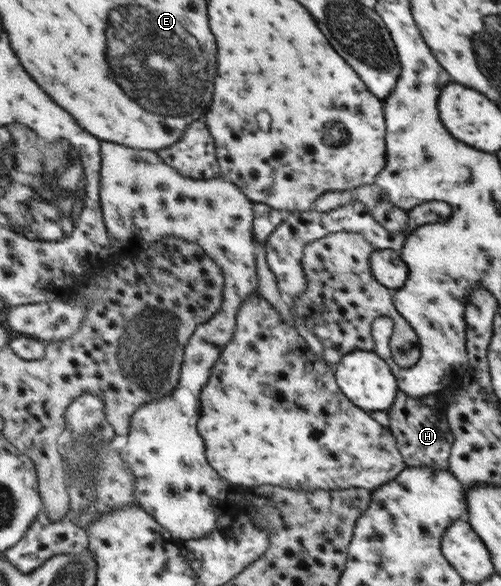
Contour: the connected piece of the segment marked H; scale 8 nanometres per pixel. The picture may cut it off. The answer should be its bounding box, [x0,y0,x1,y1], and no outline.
[388,392,454,469]

